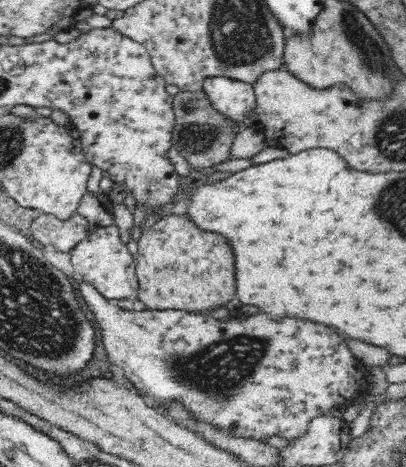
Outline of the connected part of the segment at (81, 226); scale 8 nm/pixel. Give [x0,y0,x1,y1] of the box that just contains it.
[30,213,91,252]

